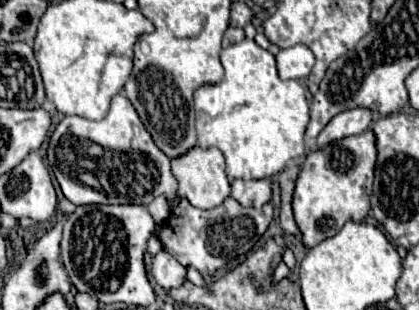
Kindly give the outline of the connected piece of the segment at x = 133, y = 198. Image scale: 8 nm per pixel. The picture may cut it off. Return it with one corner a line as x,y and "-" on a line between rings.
123,94
111,100
109,114
99,122
81,116
65,116
49,140
47,158
61,192
73,204
147,206
157,196
165,196
171,208
179,202
169,158
153,144
133,104

